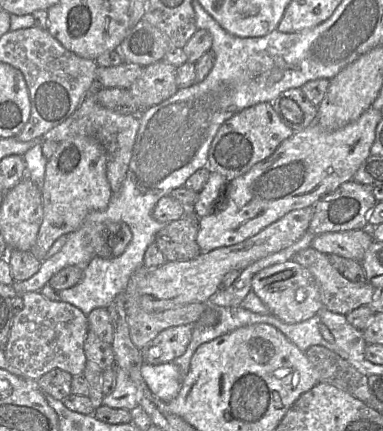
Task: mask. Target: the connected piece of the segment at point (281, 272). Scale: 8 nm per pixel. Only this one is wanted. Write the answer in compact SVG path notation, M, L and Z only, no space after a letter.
M293 260L262 269L253 276L251 285L252 291L269 308L270 314L288 324L306 321L323 307L314 276L308 269Z

